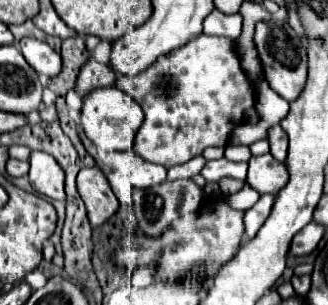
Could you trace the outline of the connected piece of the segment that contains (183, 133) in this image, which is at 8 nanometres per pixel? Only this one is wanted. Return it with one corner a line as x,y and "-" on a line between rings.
198,34
190,40
190,44
158,56
156,62
138,76
118,74
114,86
130,94
144,110
144,122
134,138
132,150
140,158
164,168
186,164
188,160
200,156
208,146
226,146
232,130
246,120
246,112
254,106
254,86
250,76
240,68
236,42
232,38
216,38
206,34

